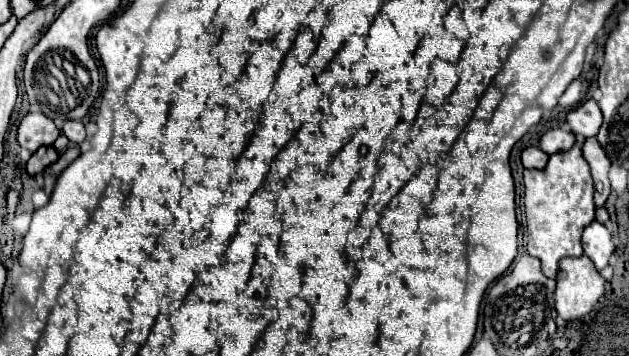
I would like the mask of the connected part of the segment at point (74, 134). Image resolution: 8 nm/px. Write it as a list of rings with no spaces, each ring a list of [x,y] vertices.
[[[65,121],[63,133],[65,133],[65,137],[67,137],[71,143],[75,143],[75,145],[79,145],[79,143],[85,139],[85,127],[83,127],[81,121]]]

